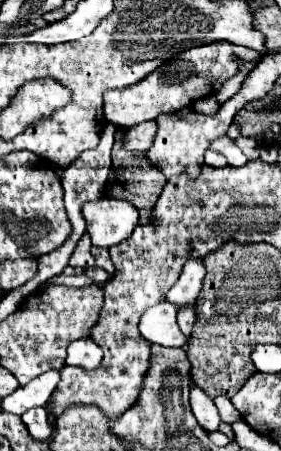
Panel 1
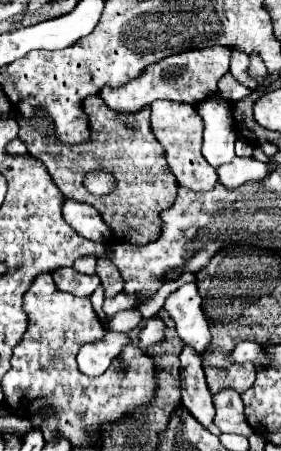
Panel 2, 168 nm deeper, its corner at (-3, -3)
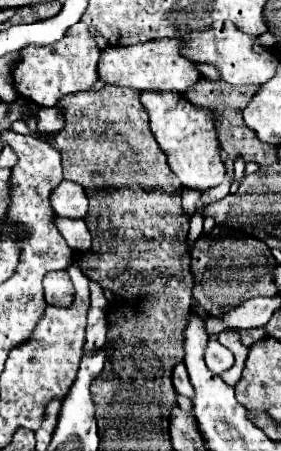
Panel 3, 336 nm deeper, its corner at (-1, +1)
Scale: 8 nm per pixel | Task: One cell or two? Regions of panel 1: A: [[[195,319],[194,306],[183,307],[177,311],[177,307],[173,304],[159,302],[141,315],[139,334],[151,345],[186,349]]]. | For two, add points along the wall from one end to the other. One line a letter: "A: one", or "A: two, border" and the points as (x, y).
A: two, border (178, 311), (176, 318), (178, 328), (185, 339), (183, 346)

